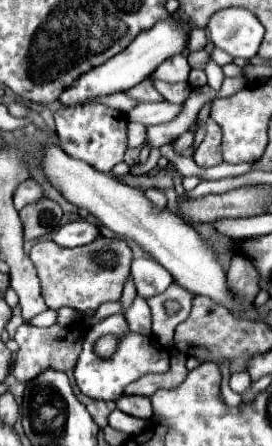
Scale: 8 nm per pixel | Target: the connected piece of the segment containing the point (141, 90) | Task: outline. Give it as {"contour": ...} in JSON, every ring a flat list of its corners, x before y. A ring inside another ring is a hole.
{"contour":[[143,80,143,82,139,82,139,84,133,86,127,94,129,94,129,96,133,94,133,98,135,98,135,100,139,98,141,102,159,102,159,100,161,100,161,96,159,96,159,92,153,88,151,80]]}

